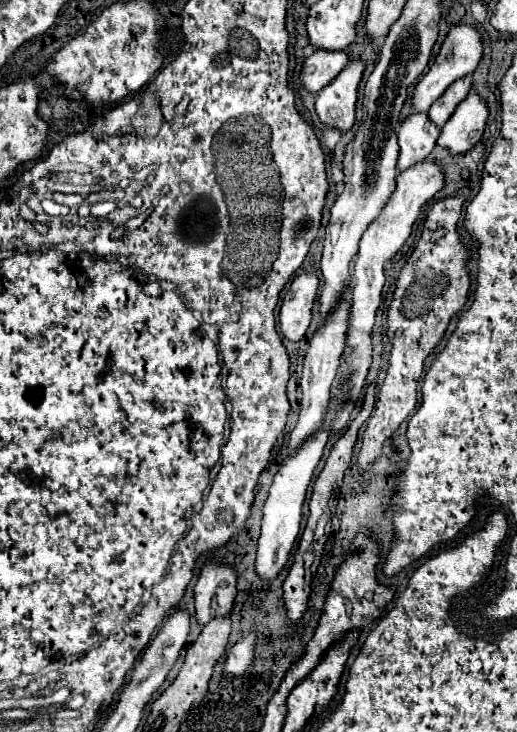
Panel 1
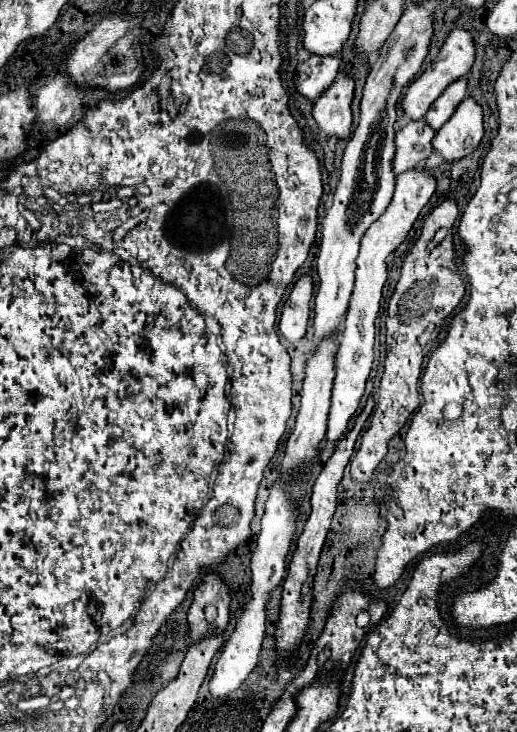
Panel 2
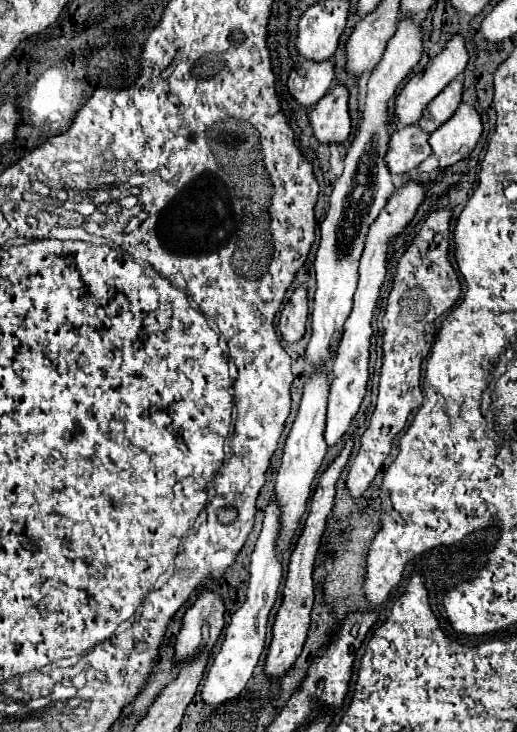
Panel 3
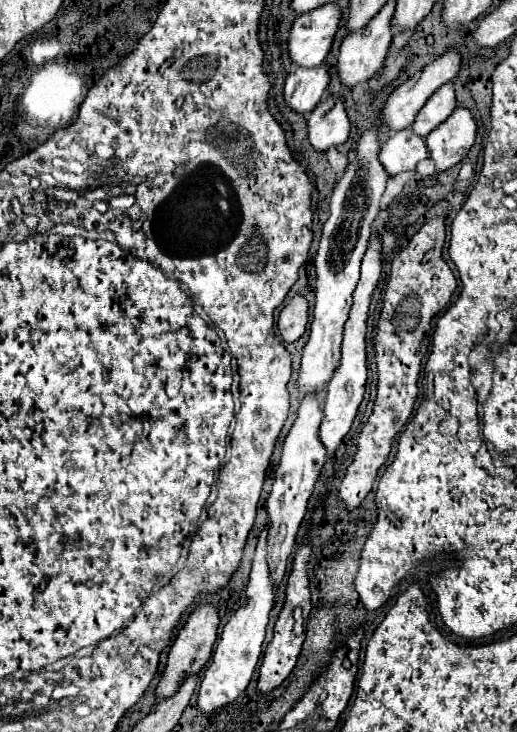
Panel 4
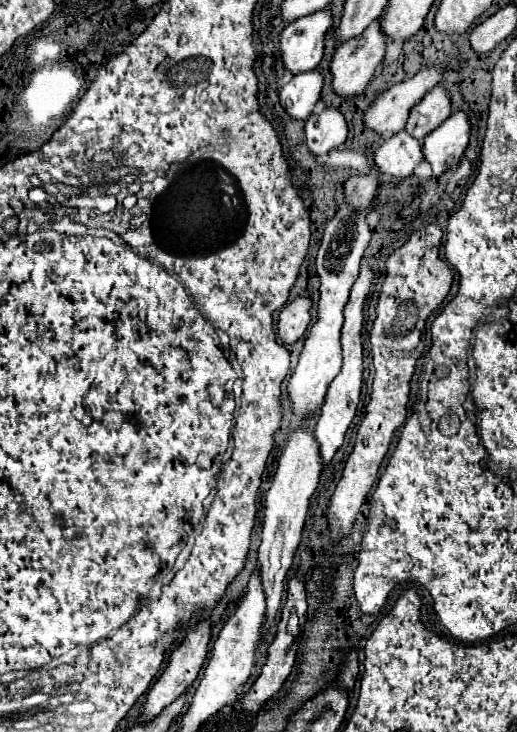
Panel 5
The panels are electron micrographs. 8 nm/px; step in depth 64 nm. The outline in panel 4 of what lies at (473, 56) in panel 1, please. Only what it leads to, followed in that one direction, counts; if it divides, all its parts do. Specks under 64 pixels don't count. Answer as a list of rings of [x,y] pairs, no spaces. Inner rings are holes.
[[[450,48],[446,54],[442,54],[442,56],[438,56],[436,60],[432,60],[420,74],[414,74],[412,78],[408,78],[404,84],[400,84],[400,86],[390,94],[390,98],[386,100],[386,106],[384,106],[384,110],[382,110],[382,112],[384,112],[382,122],[384,122],[390,130],[408,128],[408,126],[414,122],[414,118],[416,118],[416,114],[420,112],[420,108],[424,106],[424,102],[428,102],[428,98],[430,98],[440,86],[444,86],[446,82],[452,82],[452,80],[458,76],[460,66],[462,66],[462,56],[460,56],[460,52],[458,52],[456,48]]]

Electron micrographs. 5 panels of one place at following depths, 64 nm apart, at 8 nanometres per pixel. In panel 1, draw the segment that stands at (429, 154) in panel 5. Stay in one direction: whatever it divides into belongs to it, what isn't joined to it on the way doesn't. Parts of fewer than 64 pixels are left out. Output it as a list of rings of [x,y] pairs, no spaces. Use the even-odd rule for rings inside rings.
[[[470,92],[442,126],[438,144],[448,148],[450,154],[468,152],[480,142],[488,114],[488,102],[476,92]]]

